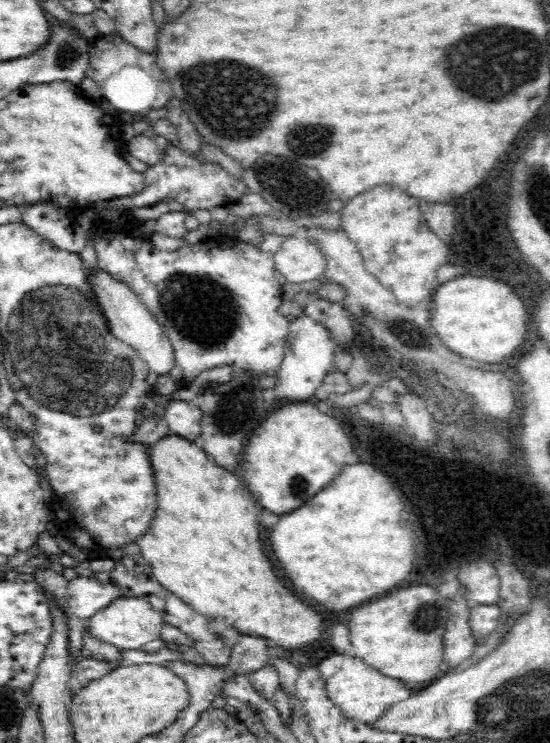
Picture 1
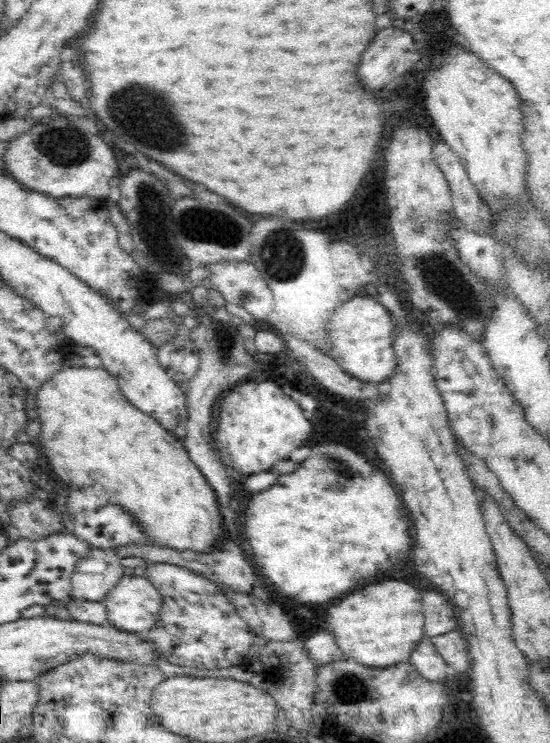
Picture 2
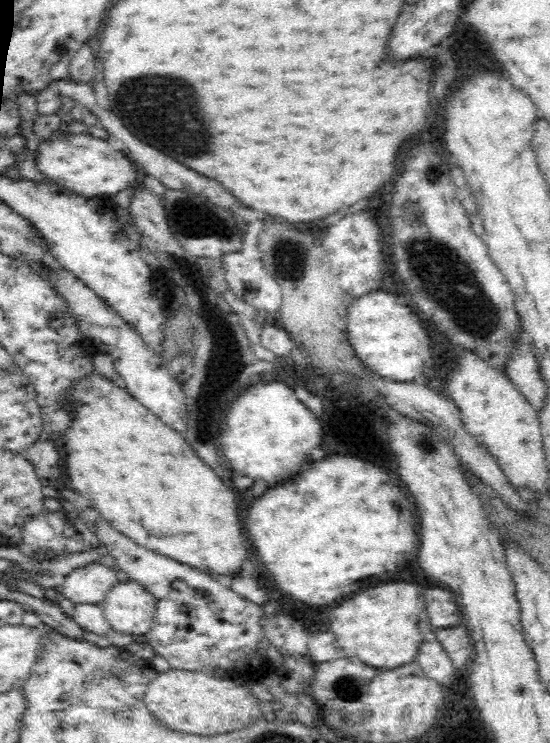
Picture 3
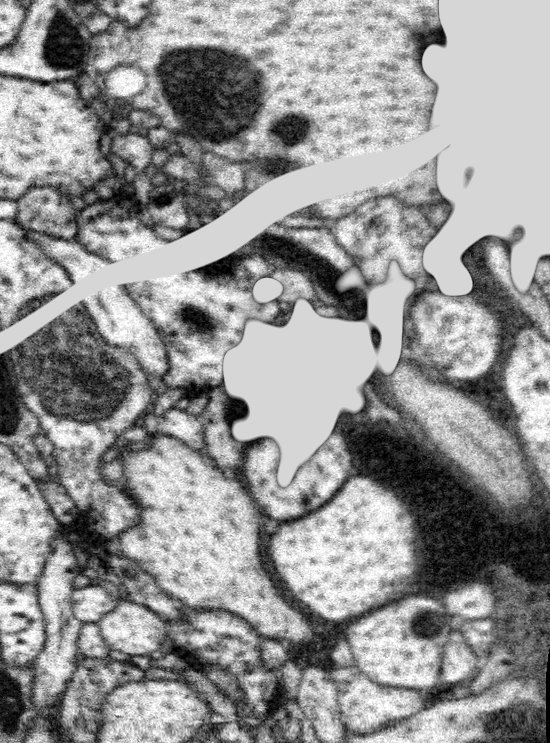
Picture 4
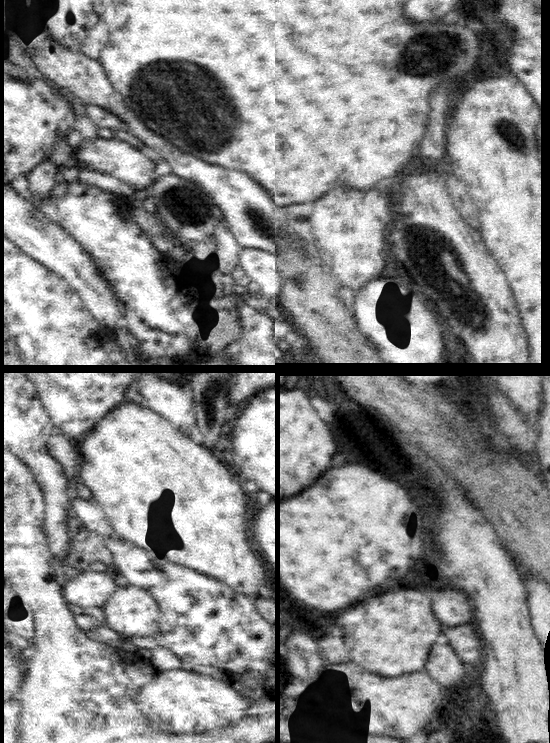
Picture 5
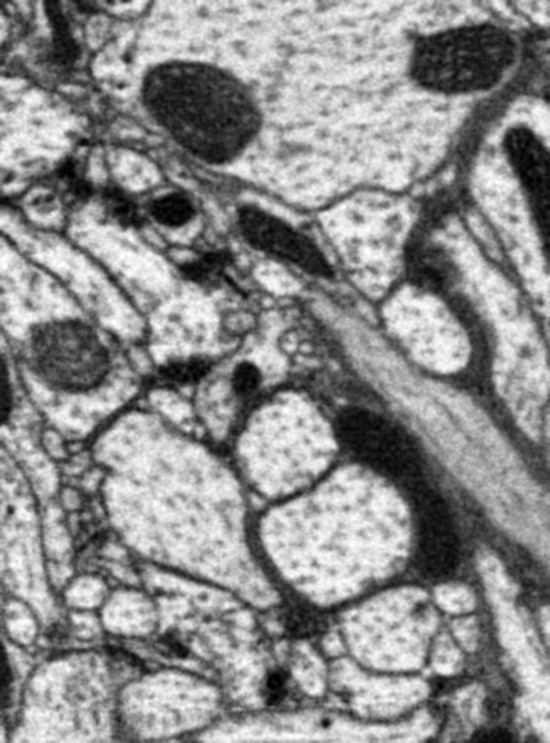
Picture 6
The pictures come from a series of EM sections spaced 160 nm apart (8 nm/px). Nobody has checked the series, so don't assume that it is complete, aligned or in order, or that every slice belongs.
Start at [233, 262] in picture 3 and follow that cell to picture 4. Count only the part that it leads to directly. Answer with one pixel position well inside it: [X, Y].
[291, 287]

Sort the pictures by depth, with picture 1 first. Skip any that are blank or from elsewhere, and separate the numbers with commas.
1, 4, 6, 5, 3, 2

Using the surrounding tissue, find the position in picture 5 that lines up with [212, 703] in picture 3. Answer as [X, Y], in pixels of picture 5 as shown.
[216, 704]

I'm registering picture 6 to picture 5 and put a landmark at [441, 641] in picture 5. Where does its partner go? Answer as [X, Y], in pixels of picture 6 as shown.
[437, 637]

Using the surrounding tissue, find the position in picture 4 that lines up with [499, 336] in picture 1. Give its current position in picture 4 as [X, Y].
[502, 343]

